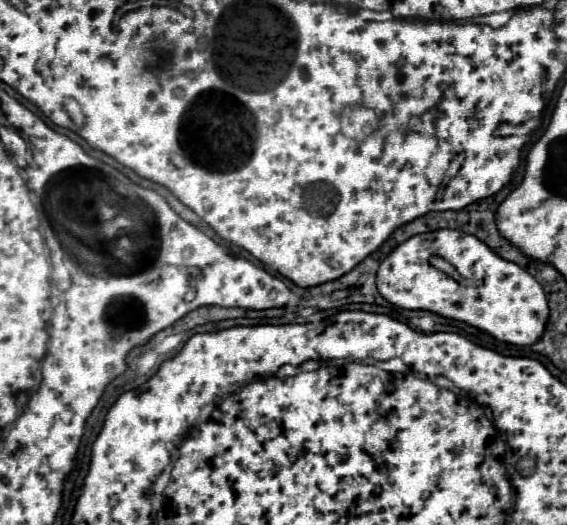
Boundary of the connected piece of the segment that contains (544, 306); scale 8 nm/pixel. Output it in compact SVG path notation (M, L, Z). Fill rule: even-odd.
M434 230L400 244L378 268L378 292L390 304L406 310L428 310L452 320L466 322L500 342L530 346L540 340L548 322L548 300L542 286L524 268L500 258L484 242L460 230Z

